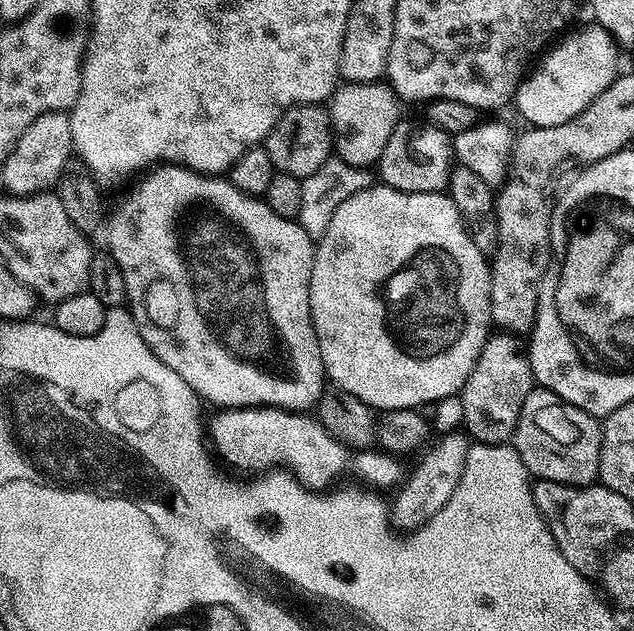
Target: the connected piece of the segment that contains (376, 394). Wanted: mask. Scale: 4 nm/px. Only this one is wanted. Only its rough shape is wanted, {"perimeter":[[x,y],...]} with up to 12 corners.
{"perimeter":[[371,186],[314,250],[326,375],[461,393],[490,264],[442,192]]}

